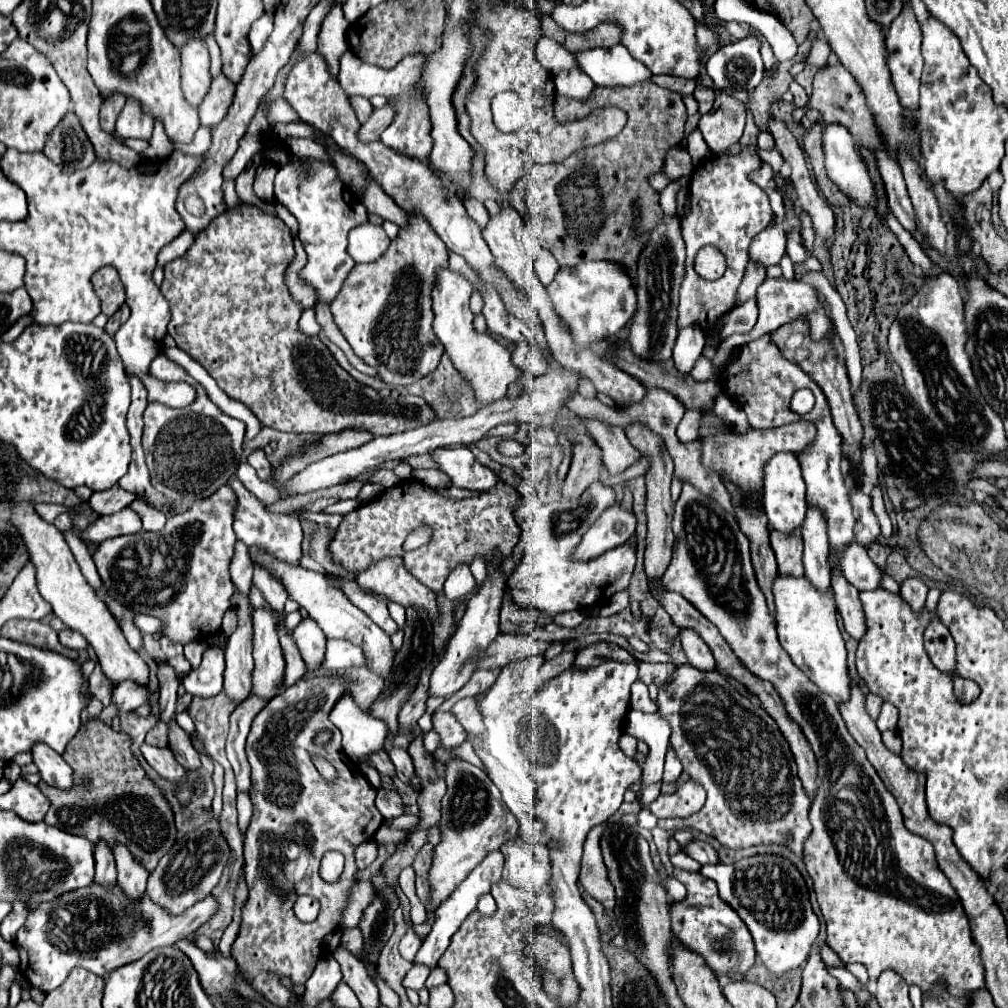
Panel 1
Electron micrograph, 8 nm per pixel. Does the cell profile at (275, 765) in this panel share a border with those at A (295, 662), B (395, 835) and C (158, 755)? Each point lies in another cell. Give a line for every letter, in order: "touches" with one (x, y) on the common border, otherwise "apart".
A: touches (293, 683)
B: touches (377, 829)
C: apart

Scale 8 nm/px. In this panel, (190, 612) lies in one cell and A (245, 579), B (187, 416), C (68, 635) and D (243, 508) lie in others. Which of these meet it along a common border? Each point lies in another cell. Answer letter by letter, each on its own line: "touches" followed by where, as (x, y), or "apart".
A: touches (228, 566)
B: touches (208, 496)
C: apart
D: touches (231, 510)

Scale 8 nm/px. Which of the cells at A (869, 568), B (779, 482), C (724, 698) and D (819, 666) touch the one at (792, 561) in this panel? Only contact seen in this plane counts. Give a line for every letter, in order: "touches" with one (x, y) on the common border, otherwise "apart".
A: apart
B: touches (784, 532)
C: apart
D: touches (791, 576)

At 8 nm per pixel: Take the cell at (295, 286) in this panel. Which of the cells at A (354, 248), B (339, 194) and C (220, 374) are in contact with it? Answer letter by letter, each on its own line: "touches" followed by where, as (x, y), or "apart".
A: apart
B: touches (303, 266)
C: touches (284, 277)

